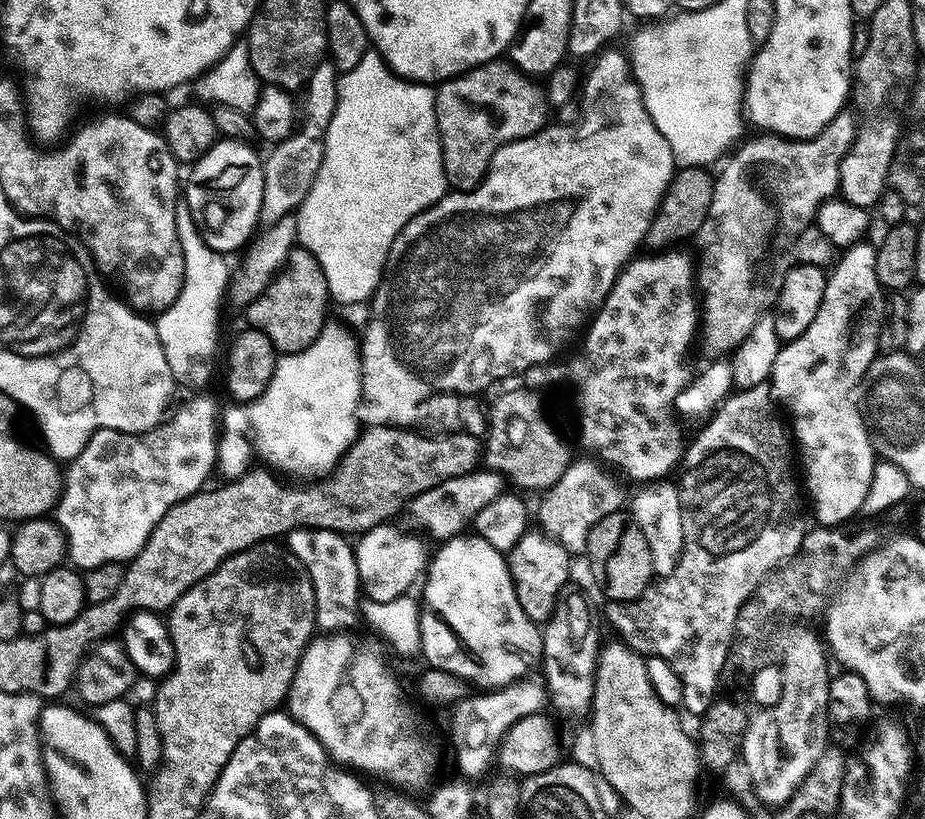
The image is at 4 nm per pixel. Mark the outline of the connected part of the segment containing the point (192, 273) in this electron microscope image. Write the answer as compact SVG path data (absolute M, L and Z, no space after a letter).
M183 198L177 199L175 204L175 226L183 252L183 284L174 302L157 315L154 323L165 351L166 362L169 363L171 376L177 385L198 390L201 389L198 387L207 384L212 372L211 362L218 340L220 306L223 296L226 296L232 270L229 270L223 257L225 255L221 251L206 246L193 215L190 214L189 203Z

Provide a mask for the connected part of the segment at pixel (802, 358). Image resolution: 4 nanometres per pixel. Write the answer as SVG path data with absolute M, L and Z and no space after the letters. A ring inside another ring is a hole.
M855 243L843 249L844 257L840 256L834 264L836 269L827 273L828 281L822 294L822 306L818 314L814 314L814 322L810 322L810 326L806 326L806 331L798 334L798 338L787 341L781 347L778 358L774 358L770 377L773 401L792 415L790 432L798 449L799 467L800 464L804 467L802 488L807 499L808 496L812 499L815 523L820 526L846 525L844 523L856 511L859 513L863 509L866 494L874 488L872 475L878 456L873 449L868 426L864 422L858 393L865 383L868 367L878 355L880 327L884 324L886 315L886 292L881 288L876 273L876 244L866 243Z

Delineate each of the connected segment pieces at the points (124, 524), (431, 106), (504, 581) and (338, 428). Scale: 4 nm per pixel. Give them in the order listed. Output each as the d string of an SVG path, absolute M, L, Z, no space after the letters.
M202 394L190 395L192 397L157 428L141 432L138 436L114 430L95 432L86 442L82 454L75 456L67 465L62 476L60 498L54 509L54 520L64 534L67 559L77 569L87 570L106 562L124 564L131 560L142 550L154 526L162 522L166 510L201 491L209 483L208 475L218 464L216 400L212 396L198 395Z
M369 50L354 66L354 70L343 73L338 80L338 102L334 106L334 118L330 118L330 126L324 135L324 157L322 166L314 178L314 186L306 194L306 198L300 203L296 217L296 239L299 247L304 248L318 262L322 268L322 274L326 274L326 286L328 295L333 301L340 304L364 304L367 305L376 295L376 288L380 279L384 276L384 267L388 261L388 255L392 249L394 238L406 226L406 222L413 220L420 212L425 212L430 206L440 203L443 196L448 195L450 185L446 178L446 170L442 162L442 146L440 145L440 131L436 125L436 94L427 84L418 84L414 80L406 80L397 76L389 68L387 62L381 58L380 53Z
M475 534L455 536L453 540L443 541L437 548L440 549L437 550L436 557L433 555L430 563L427 565L426 581L428 580L428 585L424 588L424 600L422 596L422 611L420 614L420 652L422 656L428 659L427 663L431 667L437 668L438 670L446 670L469 685L475 686L477 684L476 688L480 690L502 689L508 684L523 681L529 675L527 672L535 664L537 667L541 663L544 654L544 638L541 629L529 618L526 610L522 610L522 606L518 602L518 594L514 590L514 582L508 569L508 561L505 553L494 550L494 546L490 546L490 542L486 542L483 538Z
M332 322L325 323L324 329L318 334L318 338L314 338L314 342L310 342L310 346L306 346L300 352L290 352L281 355L276 361L276 369L274 374L270 378L270 382L266 386L264 393L257 398L257 400L247 401L243 405L244 408L236 416L235 427L243 430L248 439L252 441L254 445L254 452L257 457L260 456L265 465L269 469L279 470L281 473L293 472L293 477L296 478L319 478L332 471L336 467L338 461L343 458L348 452L348 447L356 441L358 433L361 431L362 424L356 421L356 411L359 410L360 404L362 405L362 373L360 371L360 357L354 351L354 344L344 337L344 332L338 325L332 324Z

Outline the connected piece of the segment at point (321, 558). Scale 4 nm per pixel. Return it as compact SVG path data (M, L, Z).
M292 528L285 537L285 545L289 552L303 564L303 568L310 574L311 584L314 586L315 594L315 616L319 631L326 634L338 634L348 632L362 618L362 591L357 561L353 545L343 533L326 530L325 528Z

